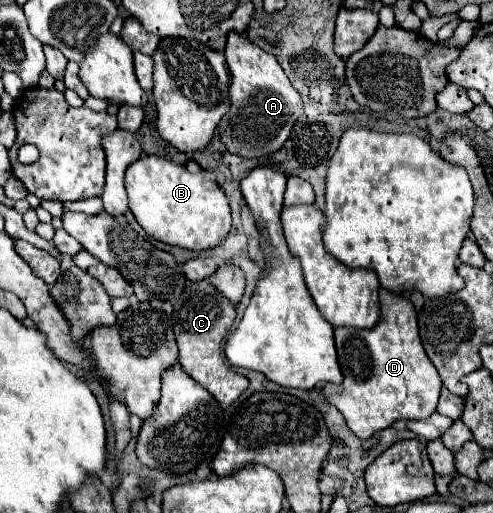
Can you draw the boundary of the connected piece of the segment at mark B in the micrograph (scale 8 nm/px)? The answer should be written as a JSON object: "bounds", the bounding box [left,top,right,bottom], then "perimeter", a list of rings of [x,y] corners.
{"bounds":[126,153,230,251],"perimeter":[[[144,153],[126,169],[126,191],[130,211],[140,227],[162,243],[204,251],[220,245],[230,231],[228,199],[206,173],[190,173],[184,165]]]}

